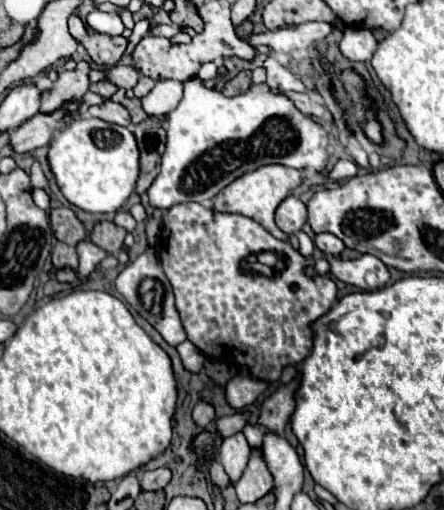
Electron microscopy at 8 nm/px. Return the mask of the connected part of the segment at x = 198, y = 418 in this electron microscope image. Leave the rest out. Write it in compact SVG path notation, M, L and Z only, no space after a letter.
M204 399L194 407L192 411L192 419L196 421L198 427L206 427L212 419L214 419L214 405L212 403L206 403Z

